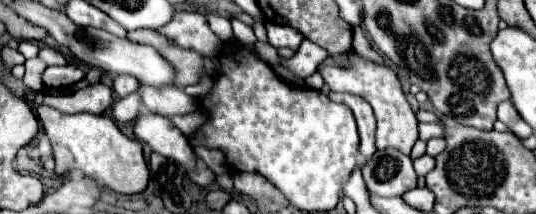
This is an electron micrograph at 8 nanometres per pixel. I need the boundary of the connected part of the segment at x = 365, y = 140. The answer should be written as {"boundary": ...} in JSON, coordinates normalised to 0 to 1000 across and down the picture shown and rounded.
{"boundary":[[[616,430],[616,458],[623,477],[634,477],[634,486],[646,486],[660,551],[664,551],[664,579],[668,579],[668,617],[672,617],[672,720],[679,748],[690,748],[701,710],[701,673],[698,673],[698,617],[701,617],[701,551],[698,551],[698,523],[694,523],[694,495],[672,458],[672,449],[660,449],[660,439],[627,439],[627,430]]]}

